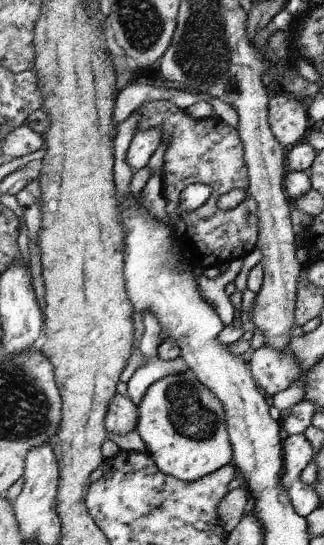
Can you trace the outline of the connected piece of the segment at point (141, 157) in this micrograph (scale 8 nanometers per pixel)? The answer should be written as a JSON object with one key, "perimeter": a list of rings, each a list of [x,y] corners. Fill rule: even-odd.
{"perimeter":[[[152,127],[148,131],[136,133],[129,145],[126,162],[133,171],[144,169],[161,142],[162,131],[160,129]]]}

